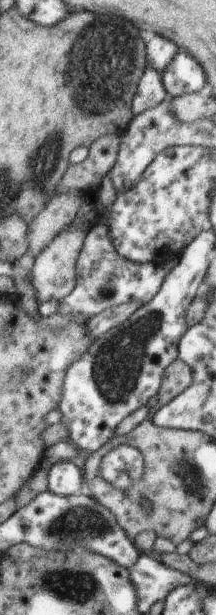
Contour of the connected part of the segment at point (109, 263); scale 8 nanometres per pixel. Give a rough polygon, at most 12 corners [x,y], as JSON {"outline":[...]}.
{"outline":[[92,224],[60,315],[89,318],[161,288],[160,264],[117,254],[108,226]]}

